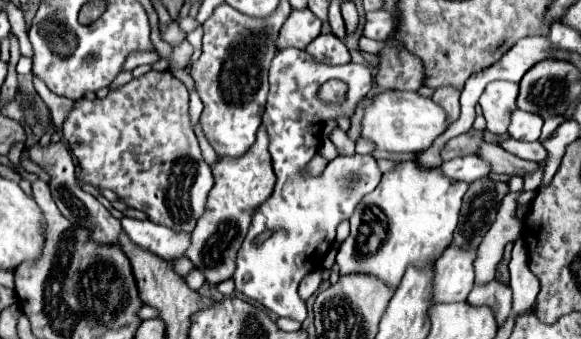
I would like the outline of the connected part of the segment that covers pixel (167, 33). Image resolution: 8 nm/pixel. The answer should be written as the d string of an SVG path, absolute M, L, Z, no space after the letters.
M170 22L168 26L160 26L160 38L164 42L168 42L170 46L178 46L186 40L186 34L184 34L184 30L180 30L178 22Z

